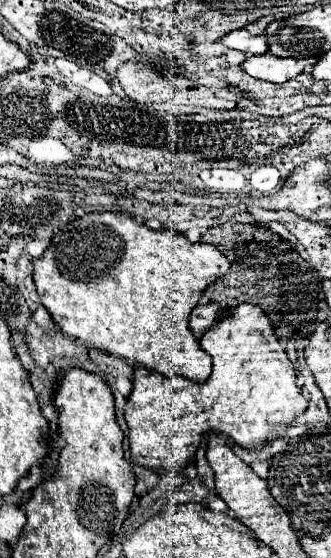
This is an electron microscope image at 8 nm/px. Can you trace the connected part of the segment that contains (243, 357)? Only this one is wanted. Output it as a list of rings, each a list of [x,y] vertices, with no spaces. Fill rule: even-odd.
[[[249,303],[239,305],[229,315],[221,317],[201,337],[201,347],[213,357],[213,371],[205,383],[185,381],[181,377],[167,377],[143,367],[135,369],[133,391],[125,405],[125,419],[129,427],[131,459],[151,471],[173,471],[180,473],[195,461],[195,451],[209,435],[225,435],[247,451],[259,453],[267,443],[283,439],[287,427],[307,411],[307,399],[295,385],[295,367],[287,359],[285,349],[279,345],[271,329],[267,315]]]

